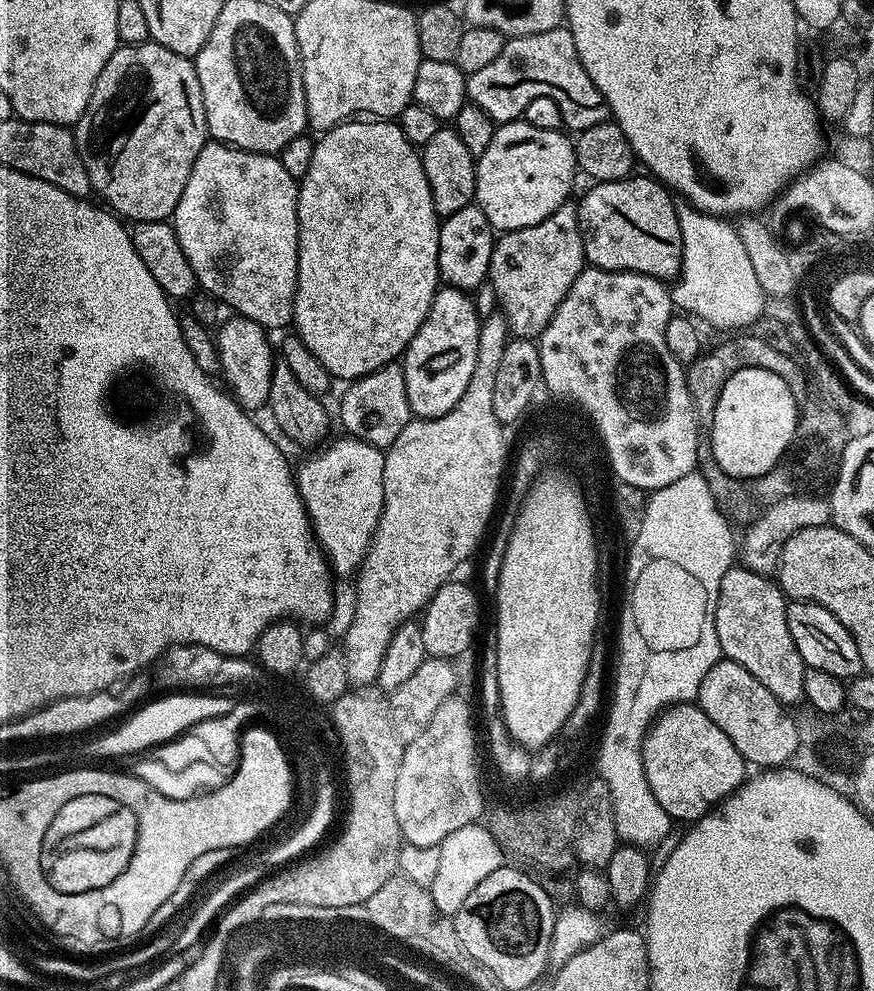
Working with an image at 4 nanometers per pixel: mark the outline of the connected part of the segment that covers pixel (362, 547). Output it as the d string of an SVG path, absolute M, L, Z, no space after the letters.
M344 434L341 437L313 451L316 453L306 457L300 468L298 464L294 475L308 519L312 521L316 542L331 571L337 577L351 577L364 563L384 509L384 452L354 436Z

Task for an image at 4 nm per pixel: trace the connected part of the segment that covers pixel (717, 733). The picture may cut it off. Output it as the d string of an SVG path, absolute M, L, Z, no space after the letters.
M699 703L674 704L671 708L665 708L656 717L651 728L644 734L644 773L646 780L650 782L650 790L654 790L654 798L662 802L662 810L670 814L673 821L688 820L695 822L708 815L731 792L736 791L746 779L746 762L738 750L734 750L734 742L706 718Z

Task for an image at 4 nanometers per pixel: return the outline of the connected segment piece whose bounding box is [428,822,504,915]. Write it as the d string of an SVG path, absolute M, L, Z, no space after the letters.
M481 823L466 825L450 832L438 845L438 871L434 874L428 889L441 915L454 915L464 904L466 896L494 870L503 865L504 852Z

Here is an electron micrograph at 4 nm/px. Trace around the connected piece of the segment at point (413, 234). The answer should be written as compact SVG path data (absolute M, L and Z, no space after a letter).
M353 118L344 121L342 124L336 125L335 128L329 128L316 140L314 146L314 158L310 158L310 170L306 170L304 179L299 181L298 187L298 282L296 283L296 298L294 306L294 314L292 315L292 324L294 325L295 335L299 336L302 342L306 342L306 346L310 346L310 351L314 353L314 358L318 358L318 362L322 362L322 366L326 366L326 370L337 381L351 382L360 379L362 376L369 376L374 370L378 370L382 366L399 361L403 357L404 352L408 349L410 338L414 338L414 334L418 334L418 326L422 326L422 322L426 318L426 314L430 310L430 306L436 297L436 290L441 283L440 271L438 270L438 234L440 233L441 217L436 215L434 210L434 198L430 198L430 182L426 182L426 170L422 170L422 162L420 161L420 153L417 145L411 144L406 138L406 134L402 134L399 123L393 122L388 118Z

